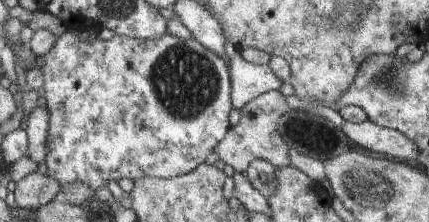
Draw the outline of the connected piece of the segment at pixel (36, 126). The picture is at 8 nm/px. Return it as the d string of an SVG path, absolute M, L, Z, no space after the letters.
M37 106L29 114L27 156L34 159L38 164L46 159L46 137L50 126L50 115L46 106Z

